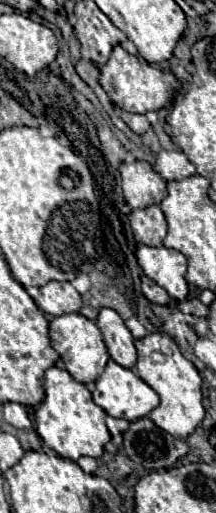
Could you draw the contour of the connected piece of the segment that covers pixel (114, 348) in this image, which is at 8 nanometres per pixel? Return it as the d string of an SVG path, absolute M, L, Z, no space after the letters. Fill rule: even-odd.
M101 309L97 317L97 327L103 335L111 359L125 369L133 369L137 361L137 351L133 345L133 335L119 313L115 313L113 309Z

